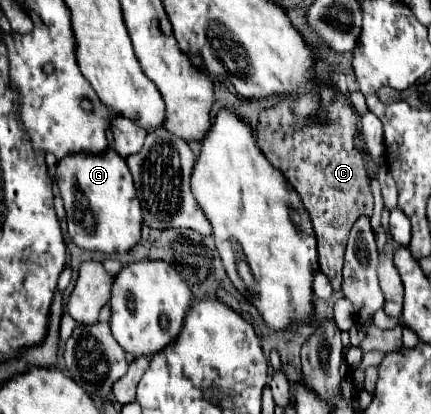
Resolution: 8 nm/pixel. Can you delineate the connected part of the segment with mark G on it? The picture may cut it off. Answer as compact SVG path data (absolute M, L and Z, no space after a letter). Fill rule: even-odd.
M116 151L102 155L68 155L56 165L56 185L62 193L68 233L86 251L126 253L140 241L142 209L126 161Z

